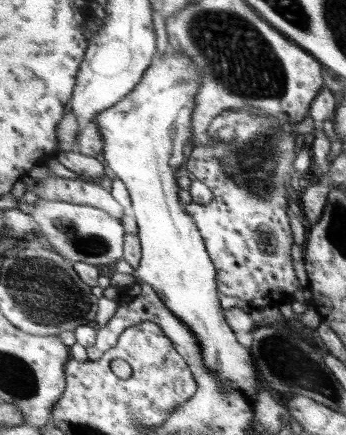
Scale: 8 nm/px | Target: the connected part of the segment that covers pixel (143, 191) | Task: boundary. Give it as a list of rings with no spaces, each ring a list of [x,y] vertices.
[[[168,50],[161,58],[153,59],[151,66],[144,72],[143,78],[134,90],[120,103],[102,111],[93,122],[104,138],[103,156],[115,176],[125,183],[135,213],[141,258],[140,266],[132,275],[137,281],[142,280],[152,286],[164,304],[196,333],[203,347],[203,359],[207,367],[219,377],[220,384],[227,386],[227,389],[232,384],[250,401],[256,394],[257,382],[253,370],[255,364],[251,364],[249,352],[235,340],[231,332],[232,328],[229,328],[224,309],[220,305],[221,292],[216,280],[216,265],[209,256],[207,244],[198,225],[192,216],[189,216],[189,212],[179,206],[181,200],[177,196],[179,188],[175,177],[181,164],[188,162],[193,150],[191,120],[198,107],[197,95],[200,90],[199,80],[201,80],[195,66],[189,62],[193,62],[192,57],[185,52],[174,52],[174,50]]]

